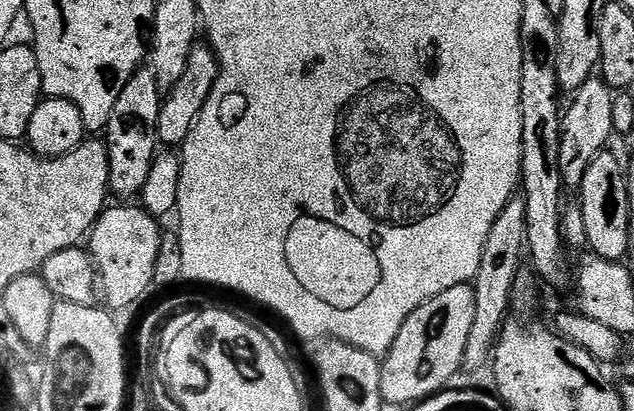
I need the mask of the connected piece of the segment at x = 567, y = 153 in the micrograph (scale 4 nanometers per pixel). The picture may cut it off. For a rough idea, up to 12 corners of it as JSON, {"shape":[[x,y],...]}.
{"shape":[[589,79],[561,117],[559,169],[580,188],[615,134],[615,96]]}

